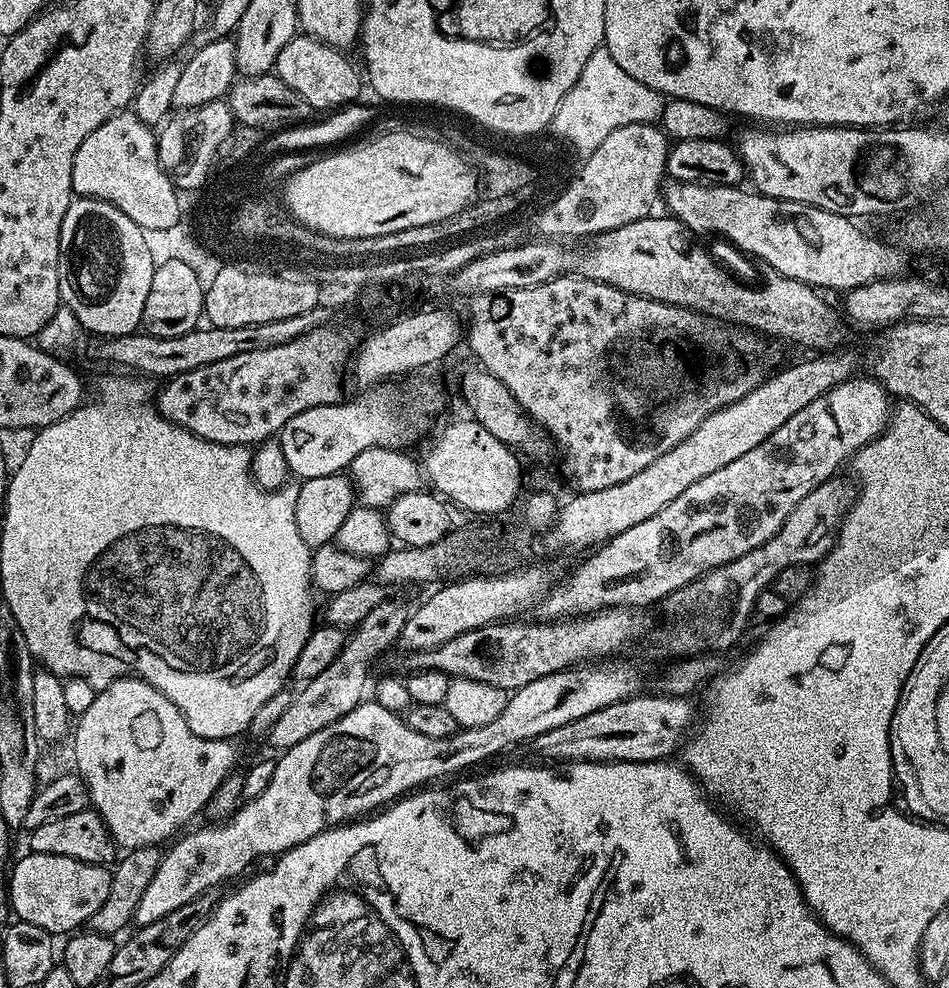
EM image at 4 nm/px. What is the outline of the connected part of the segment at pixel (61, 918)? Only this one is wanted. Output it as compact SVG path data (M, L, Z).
M29 851L28 856L21 858L10 868L8 882L8 902L16 920L34 922L34 926L42 926L42 930L53 934L72 934L81 926L87 925L90 914L106 902L106 894L110 894L111 871L102 864L87 864L78 862L74 858L66 858L58 854L38 854Z

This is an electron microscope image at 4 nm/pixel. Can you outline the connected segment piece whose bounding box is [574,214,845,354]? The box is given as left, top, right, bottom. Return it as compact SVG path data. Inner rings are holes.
M653 214L638 222L630 222L626 226L618 226L618 230L601 232L595 237L593 248L579 253L575 257L574 268L587 280L597 280L603 284L614 286L623 292L629 292L642 298L650 298L667 304L677 304L683 308L692 308L695 312L703 312L707 317L717 316L720 320L729 320L732 324L742 324L746 330L770 336L781 336L804 348L813 348L816 354L828 354L839 349L844 340L844 324L841 313L836 312L823 300L821 293L811 284L803 284L794 278L786 278L770 267L765 267L764 285L751 288L740 280L728 276L728 272L699 244L697 233L691 232L687 226L671 214Z

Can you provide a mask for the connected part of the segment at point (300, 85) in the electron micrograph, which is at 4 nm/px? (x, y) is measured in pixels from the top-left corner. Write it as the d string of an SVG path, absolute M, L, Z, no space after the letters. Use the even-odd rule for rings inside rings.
M297 34L282 50L282 54L278 54L274 72L282 82L286 82L286 86L302 94L302 98L306 98L306 102L314 110L320 110L320 108L336 110L361 99L361 73L359 76L355 66L344 56L347 55L339 48L323 44L313 36Z

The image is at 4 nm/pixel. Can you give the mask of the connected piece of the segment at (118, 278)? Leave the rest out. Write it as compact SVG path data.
M76 196L62 218L60 235L60 298L63 307L73 314L81 329L94 336L111 338L129 336L141 327L146 310L146 294L150 294L150 282L154 282L157 261L152 260L148 249L149 237L118 206L105 200L95 200L89 196Z

